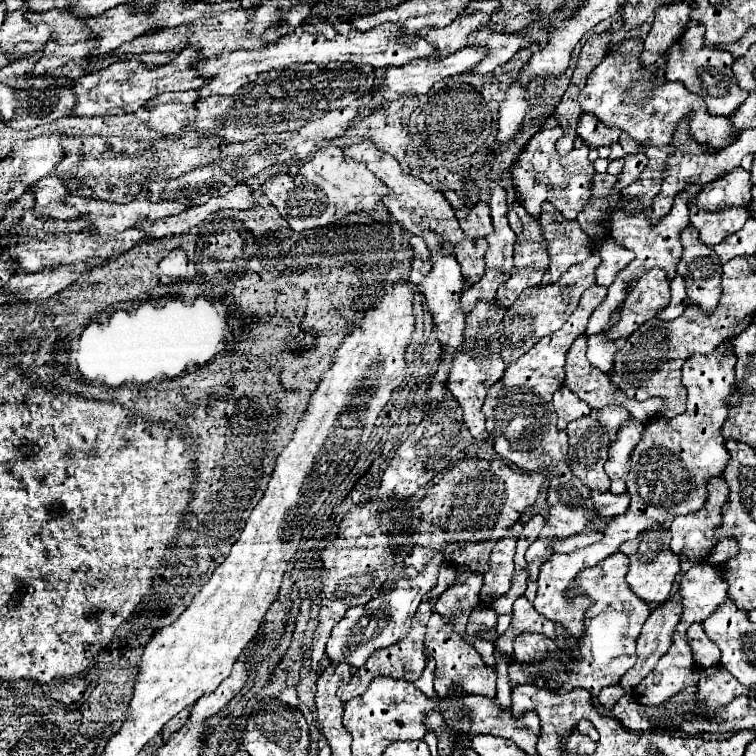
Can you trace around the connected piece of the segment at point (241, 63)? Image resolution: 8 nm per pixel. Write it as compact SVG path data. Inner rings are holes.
M378 25L370 31L352 31L348 35L336 35L334 39L326 39L324 35L316 35L316 33L304 33L304 31L294 31L290 35L280 37L278 41L256 49L256 51L232 51L232 53L222 53L220 57L214 59L206 59L200 61L196 65L196 71L204 77L210 79L208 85L204 85L200 89L200 97L210 97L210 95L234 95L242 85L254 83L258 79L260 73L266 71L282 71L300 63L316 63L316 65L326 65L330 61L350 61L356 65L370 65L374 69L378 67L390 67L390 65L404 65L410 63L414 59L426 59L428 55L432 55L432 47L426 45L424 41L416 43L414 47L402 45L396 39L400 39L398 27L396 25Z

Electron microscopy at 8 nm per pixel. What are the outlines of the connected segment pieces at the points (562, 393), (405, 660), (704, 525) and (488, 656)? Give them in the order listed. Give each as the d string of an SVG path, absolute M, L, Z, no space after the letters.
M560 387L554 393L554 409L556 409L556 415L558 415L558 427L560 429L564 429L570 421L574 421L574 419L568 419L568 415L576 417L576 419L586 415L584 407L576 407L576 403L572 403L572 393L566 391L566 387Z
M428 601L420 603L410 633L408 633L400 643L396 643L396 645L392 645L392 647L386 647L386 649L380 649L380 651L372 653L372 657L368 657L368 661L366 661L358 671L354 671L352 681L350 681L348 685L344 685L344 687L338 689L338 697L340 697L340 701L346 703L346 701L350 701L352 697L362 695L362 693L368 689L370 681L372 681L374 677L378 677L378 675L386 675L386 677L394 677L394 679L404 679L404 681L416 681L416 679L422 675L424 667L426 667L424 635L426 635L426 623L428 623L430 615L432 615L432 607L430 607L430 603L428 603Z
M718 477L708 479L708 499L706 505L694 513L684 517L676 517L672 521L672 551L678 555L686 555L688 559L704 561L708 551L714 547L714 529L718 527L718 515L722 513L722 505L728 499L728 483Z
M476 639L472 645L476 645L476 649L478 649L478 653L482 655L482 659L484 659L484 663L488 665L488 667L494 667L496 663L496 659L494 659L494 643L484 643L482 639Z

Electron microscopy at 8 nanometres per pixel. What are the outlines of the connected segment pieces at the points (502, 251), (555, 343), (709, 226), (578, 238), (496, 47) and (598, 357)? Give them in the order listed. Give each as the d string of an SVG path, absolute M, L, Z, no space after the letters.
M490 179L490 211L492 211L492 227L494 231L486 237L488 241L488 249L486 249L486 269L494 269L494 271L502 271L506 275L510 275L514 271L512 265L512 253L514 253L514 241L516 235L508 225L506 213L506 191L502 189L498 179Z
M600 285L588 287L582 293L582 297L580 297L580 305L570 315L570 319L564 323L564 327L560 331L554 331L552 335L540 339L530 349L530 353L522 355L516 361L516 365L510 365L504 371L504 377L500 379L500 385L508 385L508 389L528 389L528 393L536 393L536 397L544 397L544 393L552 393L552 389L556 389L556 385L562 385L562 381L564 381L564 363L566 363L564 359L566 359L566 353L568 353L570 345L574 343L574 339L578 335L584 335L590 315L604 301L604 297L606 297L606 287L600 287Z
M694 199L690 201L690 225L700 233L700 241L704 241L704 245L708 247L722 243L726 237L740 231L748 217L750 213L744 207L702 211L696 207Z
M556 209L544 211L538 221L550 255L548 277L550 283L556 283L572 265L590 257L592 245L588 245L588 235L580 229L578 221L564 219Z
M488 29L476 31L468 39L468 45L476 45L478 49L488 49L488 57L484 57L484 61L480 61L480 65L476 65L476 69L472 69L472 73L486 75L486 73L494 71L494 67L510 61L510 57L514 53L518 53L522 47L528 47L530 39L532 37L502 35L498 31L488 31Z
M604 333L588 337L588 361L590 361L594 367L598 367L600 371L604 371L606 375L612 371L616 351L618 351L616 343L606 341L606 339L604 339Z

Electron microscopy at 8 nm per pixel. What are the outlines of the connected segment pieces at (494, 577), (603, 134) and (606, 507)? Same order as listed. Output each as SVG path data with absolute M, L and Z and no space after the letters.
M504 537L496 541L492 549L492 569L484 573L484 585L480 591L482 605L492 605L494 599L502 597L510 589L510 577L514 573L514 549L516 537Z
M584 113L578 121L578 129L576 129L578 137L590 147L590 149L598 149L602 145L612 145L614 141L618 141L620 131L606 127L598 117Z
M594 491L590 497L592 497L594 505L596 505L598 517L622 515L628 509L628 505L630 505L630 495L628 493L612 495L612 493L598 493L598 491Z

